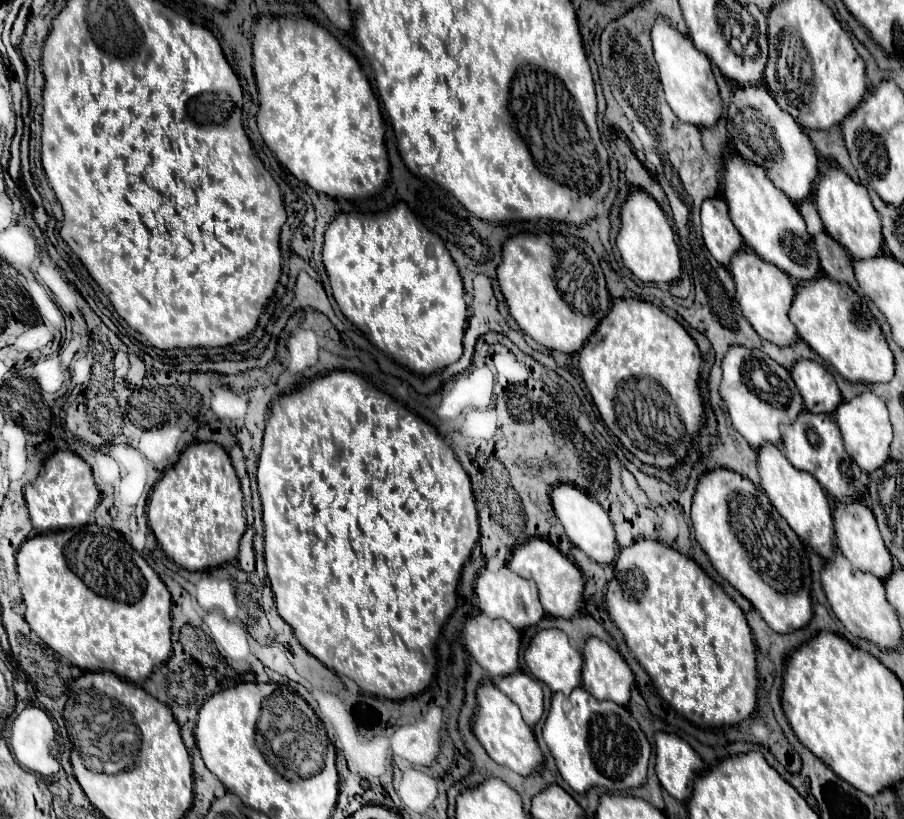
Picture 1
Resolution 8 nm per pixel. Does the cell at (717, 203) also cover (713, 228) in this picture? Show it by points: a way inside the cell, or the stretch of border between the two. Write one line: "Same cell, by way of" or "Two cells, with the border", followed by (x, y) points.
Same cell, by way of (721, 216)

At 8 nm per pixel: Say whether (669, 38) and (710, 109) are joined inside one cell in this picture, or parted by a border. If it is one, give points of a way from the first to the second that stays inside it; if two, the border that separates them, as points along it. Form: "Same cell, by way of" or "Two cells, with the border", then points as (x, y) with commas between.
Same cell, by way of (683, 74)

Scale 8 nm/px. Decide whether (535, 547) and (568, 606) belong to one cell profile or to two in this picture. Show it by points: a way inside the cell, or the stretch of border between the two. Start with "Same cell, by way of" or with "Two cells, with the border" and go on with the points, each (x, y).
Same cell, by way of (548, 577)

